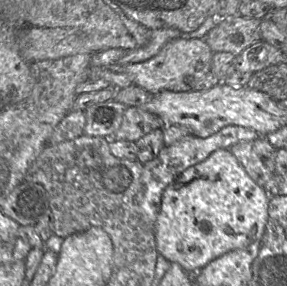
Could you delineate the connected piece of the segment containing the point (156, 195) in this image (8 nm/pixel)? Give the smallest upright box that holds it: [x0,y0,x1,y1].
[137,125,261,226]

